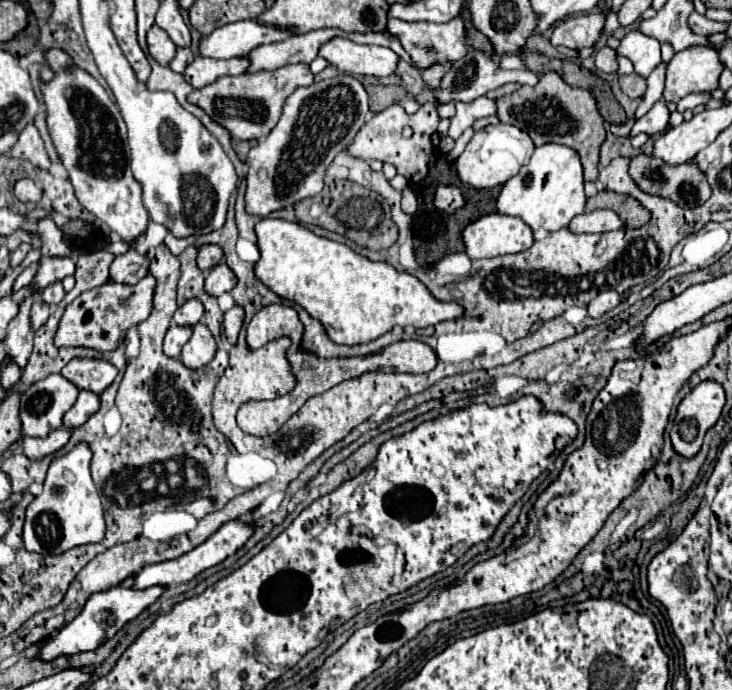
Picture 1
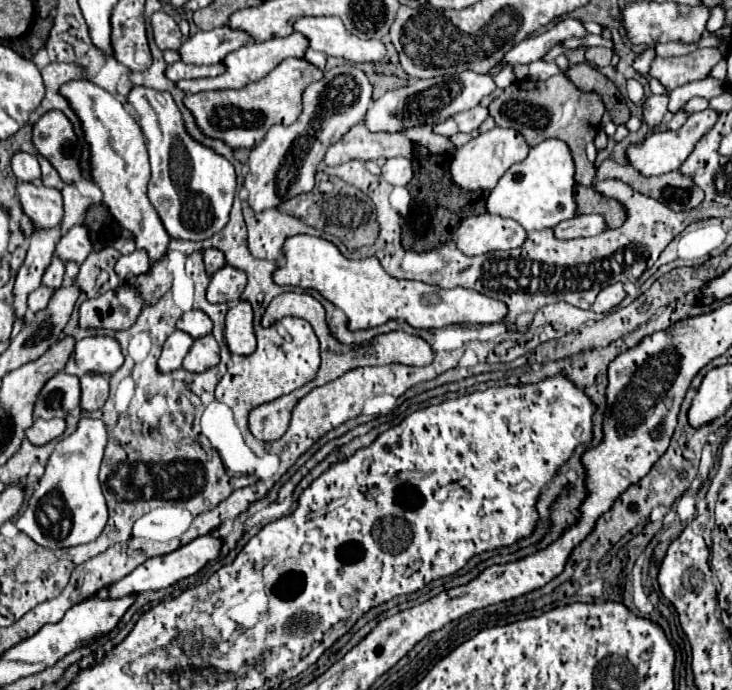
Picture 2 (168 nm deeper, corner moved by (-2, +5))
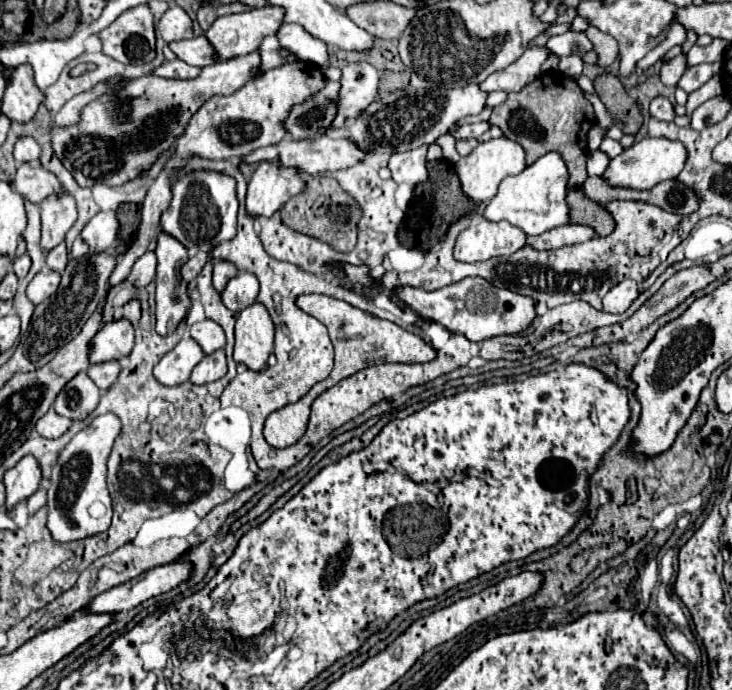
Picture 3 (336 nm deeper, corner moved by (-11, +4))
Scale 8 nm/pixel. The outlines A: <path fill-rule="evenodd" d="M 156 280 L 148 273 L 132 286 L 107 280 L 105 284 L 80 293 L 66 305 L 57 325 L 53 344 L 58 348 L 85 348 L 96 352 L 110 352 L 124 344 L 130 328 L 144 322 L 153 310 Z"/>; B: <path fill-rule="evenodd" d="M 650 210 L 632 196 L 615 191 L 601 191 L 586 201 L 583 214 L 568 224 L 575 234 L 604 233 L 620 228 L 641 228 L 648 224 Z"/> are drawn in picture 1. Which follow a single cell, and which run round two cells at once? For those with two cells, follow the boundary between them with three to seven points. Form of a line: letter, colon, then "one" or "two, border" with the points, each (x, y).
A: one
B: two, border (585, 211), (599, 208), (613, 209), (623, 219), (625, 226)

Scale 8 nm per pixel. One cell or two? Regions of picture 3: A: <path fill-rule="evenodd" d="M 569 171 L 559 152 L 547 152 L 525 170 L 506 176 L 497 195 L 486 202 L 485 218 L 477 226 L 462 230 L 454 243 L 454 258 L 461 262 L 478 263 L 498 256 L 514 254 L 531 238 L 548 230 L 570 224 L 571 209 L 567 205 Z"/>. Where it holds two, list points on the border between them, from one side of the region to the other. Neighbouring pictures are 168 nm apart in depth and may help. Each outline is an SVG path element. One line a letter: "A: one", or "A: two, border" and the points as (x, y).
A: two, border (487, 220), (505, 220), (519, 227), (530, 238)

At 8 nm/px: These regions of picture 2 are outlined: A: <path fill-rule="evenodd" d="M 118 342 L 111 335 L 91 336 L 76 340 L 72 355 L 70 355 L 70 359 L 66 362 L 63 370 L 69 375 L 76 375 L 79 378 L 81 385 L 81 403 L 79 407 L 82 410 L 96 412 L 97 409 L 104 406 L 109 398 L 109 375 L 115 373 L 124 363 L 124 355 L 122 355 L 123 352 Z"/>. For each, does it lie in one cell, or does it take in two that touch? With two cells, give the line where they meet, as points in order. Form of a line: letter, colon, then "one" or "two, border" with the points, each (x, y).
A: two, border (109, 374), (91, 371), (85, 372), (78, 377)

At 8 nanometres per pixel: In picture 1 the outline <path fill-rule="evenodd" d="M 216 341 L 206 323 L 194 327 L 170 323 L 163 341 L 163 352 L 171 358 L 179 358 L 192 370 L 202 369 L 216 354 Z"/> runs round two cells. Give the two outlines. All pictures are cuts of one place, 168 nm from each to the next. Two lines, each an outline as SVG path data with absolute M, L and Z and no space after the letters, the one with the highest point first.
M170 323L170 327L165 334L163 341L163 352L171 358L179 358L184 344L190 340L193 333L191 326L179 326L176 323Z
M196 323L192 337L184 344L179 359L192 370L202 369L215 357L216 345L206 323Z

